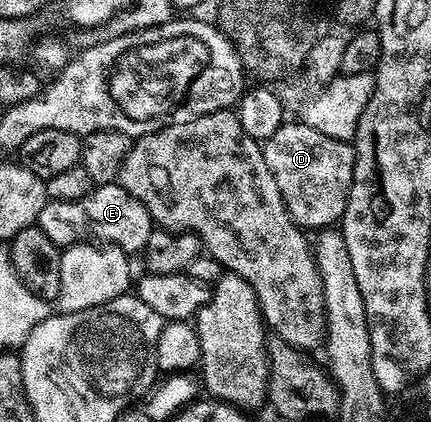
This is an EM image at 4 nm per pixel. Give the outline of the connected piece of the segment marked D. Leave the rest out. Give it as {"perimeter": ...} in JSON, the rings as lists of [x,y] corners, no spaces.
{"perimeter":[[[286,121],[262,146],[264,160],[278,181],[284,203],[302,229],[326,229],[343,218],[356,163],[355,148],[349,142],[331,138],[302,122]]]}

